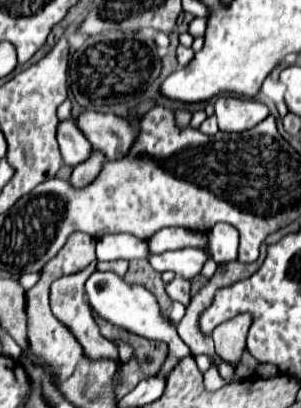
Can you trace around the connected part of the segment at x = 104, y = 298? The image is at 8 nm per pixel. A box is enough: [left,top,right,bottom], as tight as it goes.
[86,271,192,365]

